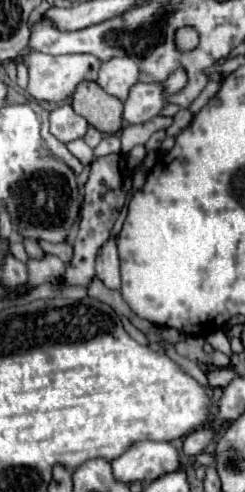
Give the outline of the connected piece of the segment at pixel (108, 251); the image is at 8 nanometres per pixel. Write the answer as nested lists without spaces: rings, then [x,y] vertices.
[[[110,238],[96,256],[96,278],[110,290],[120,290],[120,260],[116,240]]]

